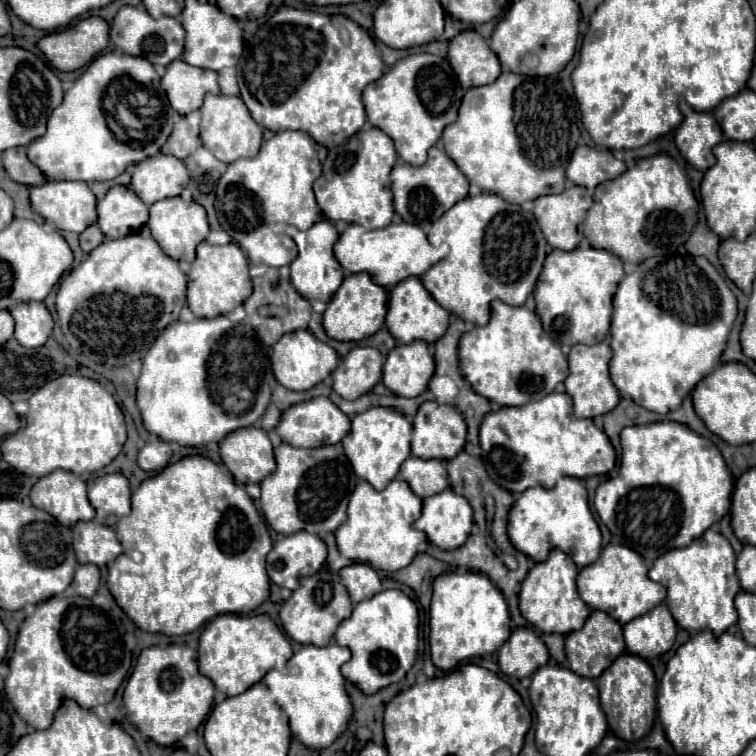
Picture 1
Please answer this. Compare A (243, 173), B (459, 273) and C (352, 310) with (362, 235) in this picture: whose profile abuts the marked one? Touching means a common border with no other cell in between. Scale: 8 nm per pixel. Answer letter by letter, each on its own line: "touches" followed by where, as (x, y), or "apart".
A: apart
B: touches (436, 245)
C: touches (370, 279)

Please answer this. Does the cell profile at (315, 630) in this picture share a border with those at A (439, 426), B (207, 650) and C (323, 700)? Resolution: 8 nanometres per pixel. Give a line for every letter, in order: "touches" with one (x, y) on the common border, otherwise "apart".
A: apart
B: touches (287, 637)
C: touches (316, 646)

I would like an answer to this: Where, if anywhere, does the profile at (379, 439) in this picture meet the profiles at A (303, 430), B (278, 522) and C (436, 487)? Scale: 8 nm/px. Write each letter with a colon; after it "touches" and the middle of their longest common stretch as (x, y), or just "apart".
A: touches (348, 431)
B: touches (347, 457)
C: touches (402, 463)

